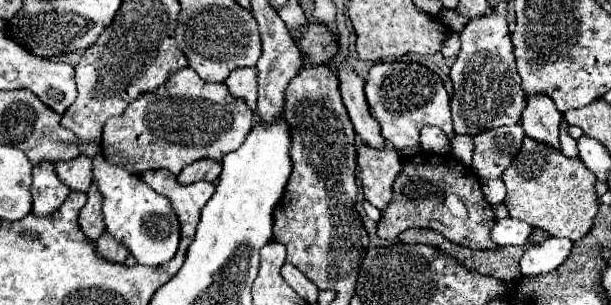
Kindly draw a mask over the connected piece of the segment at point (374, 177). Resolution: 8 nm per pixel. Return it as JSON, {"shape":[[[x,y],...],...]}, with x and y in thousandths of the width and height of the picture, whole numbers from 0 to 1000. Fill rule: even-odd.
{"shape":[[[583,459],[583,577],[589,584],[599,656],[619,689],[635,675],[642,643],[642,597],[655,551],[655,511],[642,479],[619,492],[592,472],[592,459]]]}

